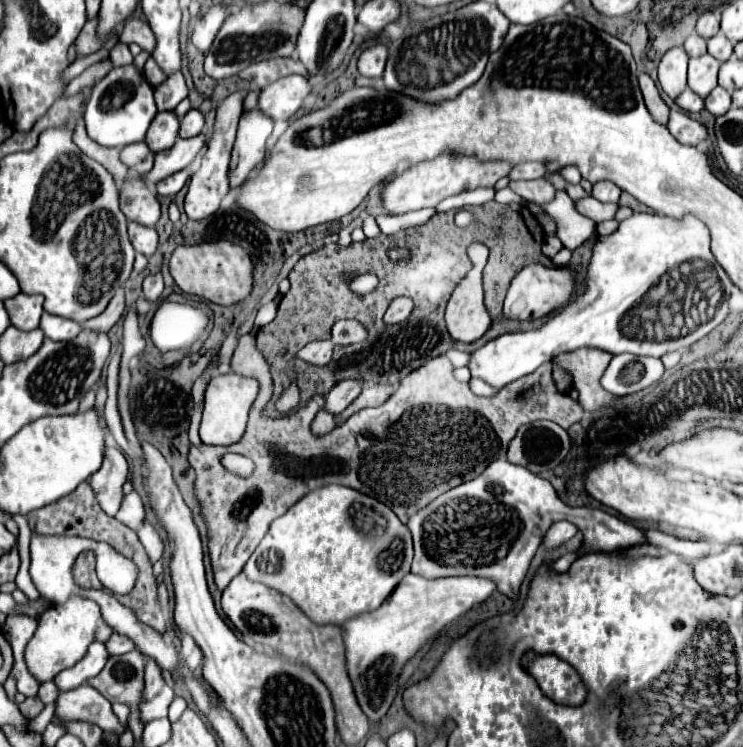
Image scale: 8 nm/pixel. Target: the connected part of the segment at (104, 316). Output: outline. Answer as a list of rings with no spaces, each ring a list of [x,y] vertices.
[[[119,289],[115,293],[115,297],[111,299],[111,303],[107,305],[107,309],[101,315],[97,315],[97,317],[81,323],[81,327],[83,329],[91,329],[91,331],[103,331],[103,333],[107,333],[121,319],[123,313],[125,313],[125,293],[123,293],[123,289]]]

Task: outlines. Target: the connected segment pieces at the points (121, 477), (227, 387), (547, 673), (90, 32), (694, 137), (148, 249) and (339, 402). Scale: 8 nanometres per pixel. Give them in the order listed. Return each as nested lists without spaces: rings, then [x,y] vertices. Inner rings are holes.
[[[107,445],[105,455],[103,455],[103,465],[91,477],[91,487],[97,495],[97,501],[99,501],[101,509],[111,517],[121,507],[121,501],[123,501],[121,487],[127,479],[127,473],[129,473],[129,467],[127,467],[125,455],[117,447]]]
[[[237,373],[215,375],[205,389],[205,405],[203,405],[201,427],[199,427],[201,441],[205,445],[231,445],[237,439],[241,439],[245,425],[247,425],[249,407],[255,401],[257,389],[259,389],[259,385],[251,377],[243,377]]]
[[[553,655],[553,661],[541,661],[539,657],[537,661],[531,661],[527,669],[537,679],[541,691],[555,703],[581,705],[585,701],[585,683],[581,681],[579,673],[563,659]]]
[[[97,19],[85,23],[85,27],[81,29],[79,37],[75,39],[75,51],[77,51],[77,55],[89,55],[89,53],[95,53],[97,49],[103,47],[103,43],[99,41],[95,29],[97,29]]]
[[[671,111],[669,117],[669,131],[671,135],[683,143],[683,145],[699,145],[701,141],[707,139],[707,127],[703,123],[697,123],[683,111]]]
[[[131,221],[129,223],[129,239],[131,239],[135,251],[145,253],[147,257],[151,257],[157,251],[159,237],[157,237],[157,231],[153,227],[145,227],[145,225]]]
[[[341,381],[337,383],[327,395],[325,395],[325,411],[327,413],[341,413],[359,393],[361,393],[361,381]]]

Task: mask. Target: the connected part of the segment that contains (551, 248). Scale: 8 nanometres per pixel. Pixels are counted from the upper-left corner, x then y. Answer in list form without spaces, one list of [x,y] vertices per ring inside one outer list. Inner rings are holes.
[[[548,236],[542,245],[542,253],[552,259],[555,253],[558,253],[562,249],[563,245],[557,236]]]

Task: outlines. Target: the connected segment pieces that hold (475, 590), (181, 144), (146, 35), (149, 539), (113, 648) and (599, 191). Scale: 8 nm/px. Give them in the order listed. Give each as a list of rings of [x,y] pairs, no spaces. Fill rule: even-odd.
[[[405,575],[387,601],[369,613],[357,615],[343,625],[347,671],[355,687],[357,701],[369,721],[379,723],[387,713],[395,693],[397,677],[403,665],[423,647],[423,643],[445,629],[451,621],[467,613],[473,605],[485,601],[495,591],[493,581],[479,577],[443,577],[425,579],[419,575]]]
[[[203,133],[193,139],[177,139],[171,149],[165,149],[155,155],[155,165],[145,175],[145,181],[149,185],[155,185],[163,177],[169,177],[169,175],[185,169],[197,157],[197,153],[205,147],[205,143],[207,143],[207,137]]]
[[[129,19],[125,23],[123,33],[121,33],[121,41],[123,43],[137,43],[147,53],[153,53],[153,49],[155,49],[155,33],[151,31],[151,27],[147,23],[137,21],[137,19]]]
[[[145,521],[145,525],[139,527],[137,535],[139,535],[139,541],[143,543],[143,547],[145,547],[145,551],[147,551],[149,561],[151,561],[151,563],[159,561],[161,555],[163,555],[163,541],[161,541],[161,535],[159,535],[157,527],[151,525],[149,521]]]
[[[113,633],[107,641],[105,641],[105,647],[111,655],[123,655],[123,653],[129,653],[135,649],[133,641],[129,641],[127,637],[121,637],[119,633]]]
[[[599,181],[593,185],[593,197],[603,203],[617,203],[621,189],[611,181]]]

